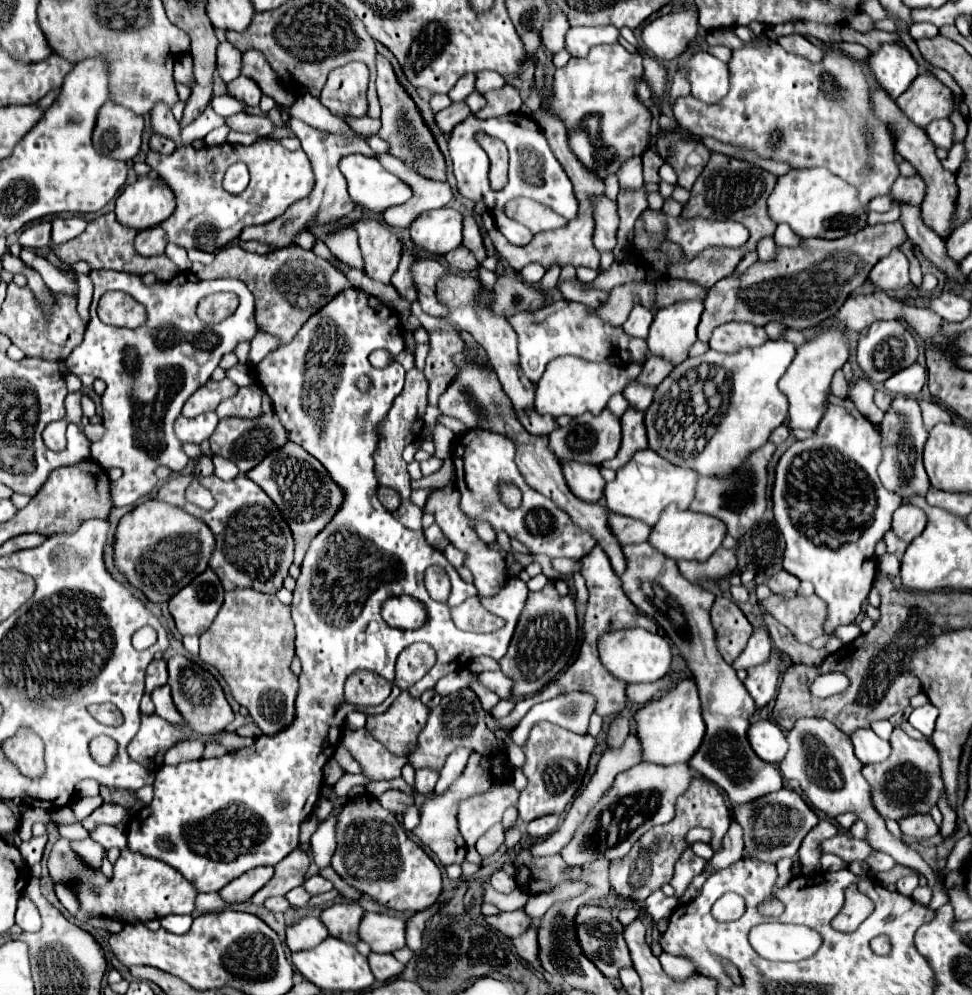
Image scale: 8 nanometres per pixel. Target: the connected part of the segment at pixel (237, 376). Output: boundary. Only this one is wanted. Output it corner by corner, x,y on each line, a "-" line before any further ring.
241,364
233,366
231,370
227,370
227,376
229,376
237,386
247,386
247,384
253,382
253,376
251,376
249,368
247,368
247,366
241,366

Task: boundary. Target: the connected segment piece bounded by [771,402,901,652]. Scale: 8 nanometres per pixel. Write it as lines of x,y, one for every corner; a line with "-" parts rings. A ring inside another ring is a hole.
829,402
829,404
827,404
827,410
825,410
825,414
823,414
823,418
821,418
821,422
819,422
819,426
817,426
817,430
815,430
815,434
813,434
811,438
807,438
807,440
797,440
797,442
793,442
793,444
783,452
783,456
779,458
779,462
777,462
777,466
775,466
775,482
773,482
771,502
773,502
773,516
775,516
775,522
777,522
777,526
779,526
781,534
783,534
783,538
785,538
783,568
785,568
787,572
791,572
793,576
797,576
799,580
809,580
809,582
813,582
815,594
817,594
821,600
825,600
825,604
827,604
827,618
825,618
825,622
823,622
823,632
825,632
825,636
827,636
827,642
825,642
825,650
827,650
827,652
837,652
837,650
843,646
841,638
835,636
835,628
837,628
837,626
843,626
843,624
855,622
857,614
861,612
861,606
863,606
863,602
867,600
867,594
869,594
869,590
871,590
871,586
873,586
873,578
875,578
875,572
877,572
877,560
875,560
875,552
873,552
873,550
875,550
875,544
877,544
877,542
885,536
885,532
891,528
891,514
895,512
895,508
901,506
901,498
899,498
897,494
893,494
893,492
889,492
889,490
883,488
883,484
881,484
881,480
879,480
879,476
877,476
877,466
879,466
879,462
881,462
881,436
873,430
873,424
871,424
863,414
859,414
859,412
855,412
855,410
847,410
847,408
839,406
839,404
831,404
831,402

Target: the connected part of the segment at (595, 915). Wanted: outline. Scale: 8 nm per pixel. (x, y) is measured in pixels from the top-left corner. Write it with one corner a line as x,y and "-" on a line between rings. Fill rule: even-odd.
581,906
581,910
577,912
575,934
581,942
581,950
585,950
585,956
593,960
593,964
601,970
601,974
605,974
605,978
619,978
619,970
631,964
631,956
623,940
623,924
611,910
603,906

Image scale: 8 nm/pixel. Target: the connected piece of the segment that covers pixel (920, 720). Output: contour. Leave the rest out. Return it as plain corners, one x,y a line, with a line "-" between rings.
929,702
929,704
921,706
921,708
915,708
913,714
909,716
909,722
911,722
911,726
915,726
921,734
925,734
929,738
933,734
933,730
935,730
937,714
939,714
937,708

